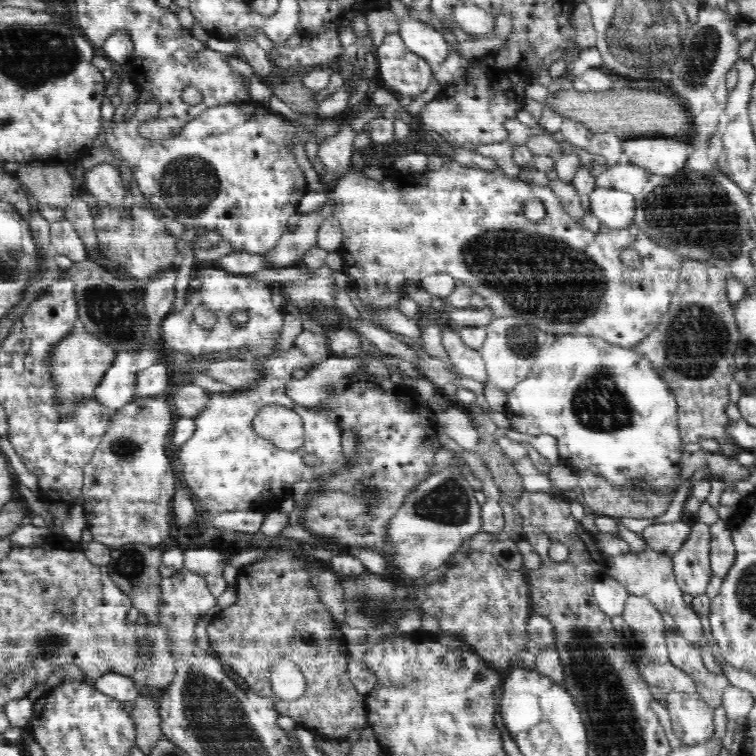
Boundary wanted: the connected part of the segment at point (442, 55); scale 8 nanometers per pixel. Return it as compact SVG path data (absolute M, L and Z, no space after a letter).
M407 15L406 19L398 19L398 23L400 36L410 51L428 61L433 69L445 62L449 47L436 25L428 26Z

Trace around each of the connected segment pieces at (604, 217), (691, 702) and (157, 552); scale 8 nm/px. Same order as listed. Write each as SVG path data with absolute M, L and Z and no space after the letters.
M596 187L590 194L590 213L605 230L620 230L634 222L636 201L629 192Z
M668 693L668 708L672 730L680 744L694 746L710 741L714 736L714 709L704 703L697 693Z
M129 543L121 548L112 549L111 560L108 564L110 579L120 588L120 591L131 600L132 607L140 611L146 617L146 625L159 625L161 614L159 603L161 599L161 587L163 578L159 573L161 566L164 544L148 547L140 543Z

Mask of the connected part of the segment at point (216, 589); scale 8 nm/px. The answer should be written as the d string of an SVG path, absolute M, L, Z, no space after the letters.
M214 547L190 548L184 552L183 569L200 574L209 587L209 592L218 599L228 588L223 570L228 564L225 556Z

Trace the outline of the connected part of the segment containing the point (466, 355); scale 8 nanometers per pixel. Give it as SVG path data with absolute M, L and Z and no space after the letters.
M450 326L439 328L443 336L442 347L453 367L465 377L485 383L487 372L480 350L476 351L466 346L458 332L450 329Z

